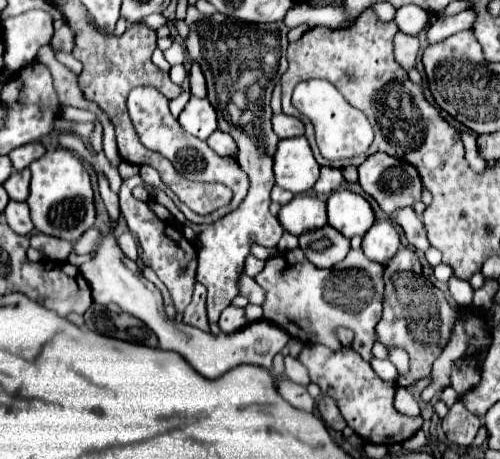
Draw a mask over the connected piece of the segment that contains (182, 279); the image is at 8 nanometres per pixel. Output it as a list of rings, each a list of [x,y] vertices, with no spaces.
[[[132,176],[132,178],[128,178],[126,184],[122,184],[122,190],[120,190],[122,218],[126,220],[130,232],[140,242],[140,248],[142,248],[140,260],[142,260],[142,264],[156,272],[156,276],[166,284],[166,288],[168,288],[168,292],[174,300],[174,308],[178,312],[184,312],[184,308],[188,306],[188,302],[192,298],[194,284],[196,284],[196,248],[184,238],[180,228],[160,220],[146,202],[140,202],[132,196],[132,190],[140,184],[142,184],[140,176]]]

